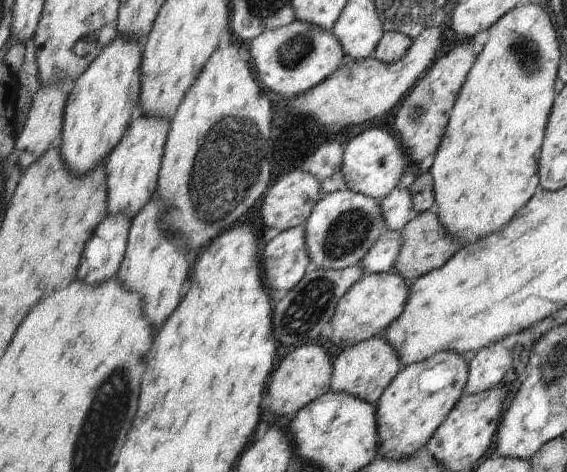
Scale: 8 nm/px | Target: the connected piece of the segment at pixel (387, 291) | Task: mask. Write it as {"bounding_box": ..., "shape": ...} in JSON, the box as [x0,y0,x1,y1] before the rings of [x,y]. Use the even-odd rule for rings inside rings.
{"bounding_box":[329,271,409,349],"shape":[[[393,271],[363,276],[349,288],[336,305],[329,322],[333,329],[329,341],[343,349],[351,344],[381,337],[389,323],[401,315],[409,293],[409,285],[403,276]]]}

